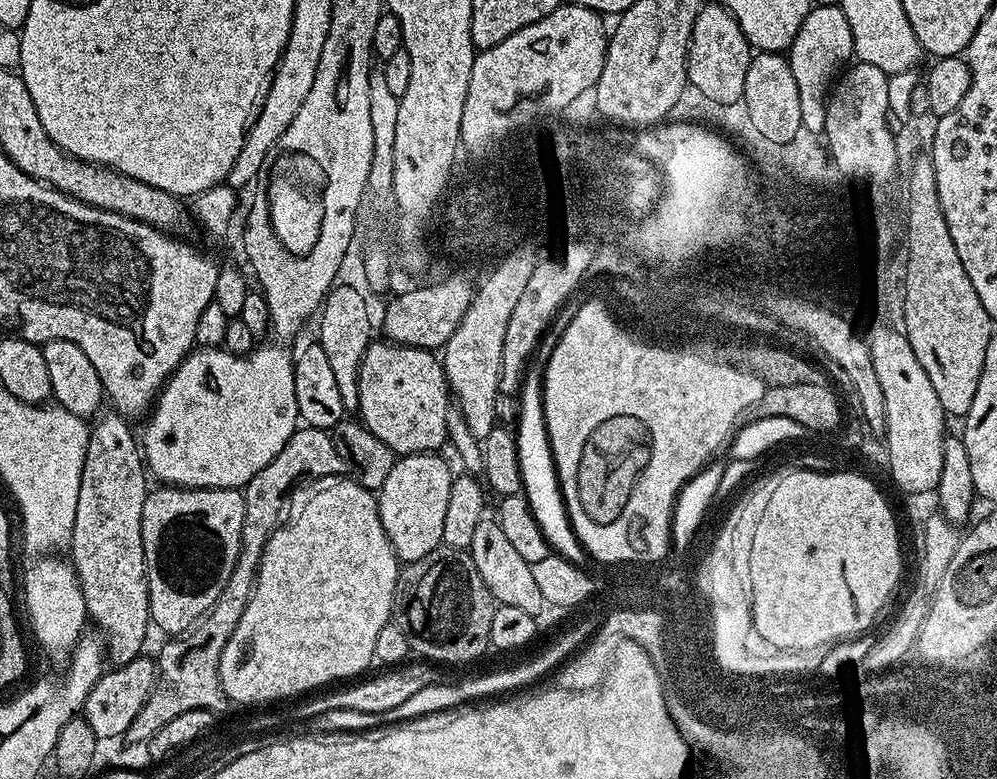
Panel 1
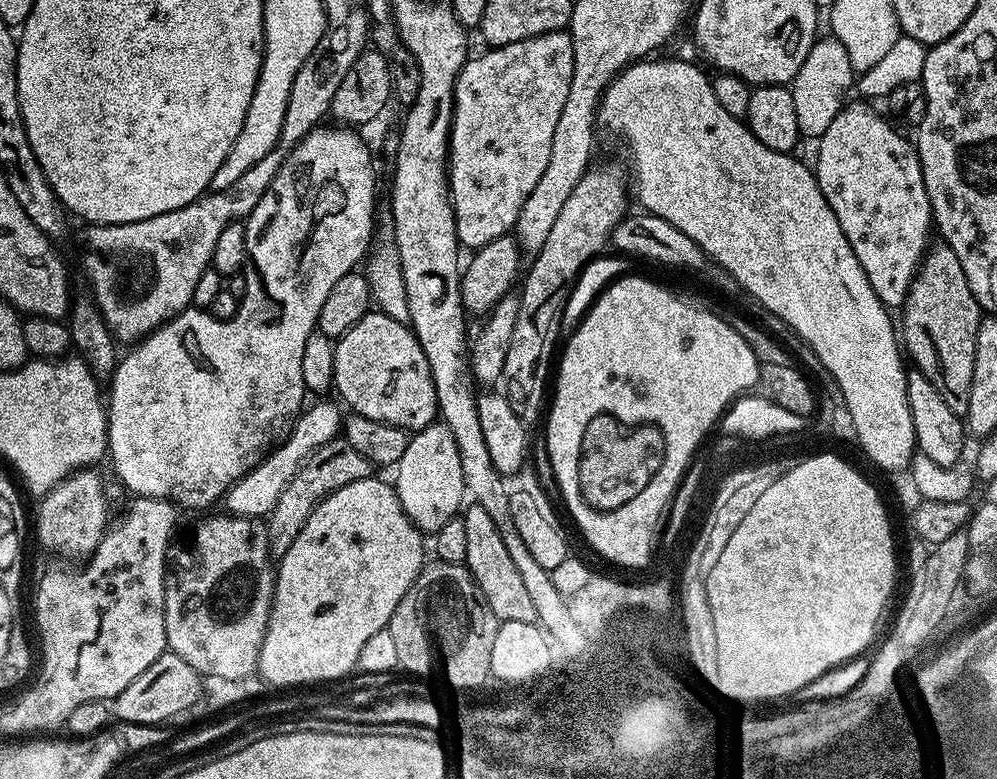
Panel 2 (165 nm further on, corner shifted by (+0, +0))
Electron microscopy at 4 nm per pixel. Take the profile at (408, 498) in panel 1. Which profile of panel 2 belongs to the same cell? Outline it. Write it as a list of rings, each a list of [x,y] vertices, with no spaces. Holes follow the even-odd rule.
[[[437,422],[415,433],[408,441],[406,454],[402,454],[402,458],[395,464],[394,472],[398,502],[402,502],[402,508],[406,510],[410,522],[414,522],[421,533],[434,534],[442,530],[446,522],[457,519],[466,500],[466,489],[462,458],[458,456],[458,442],[454,440],[454,434],[447,424]]]

